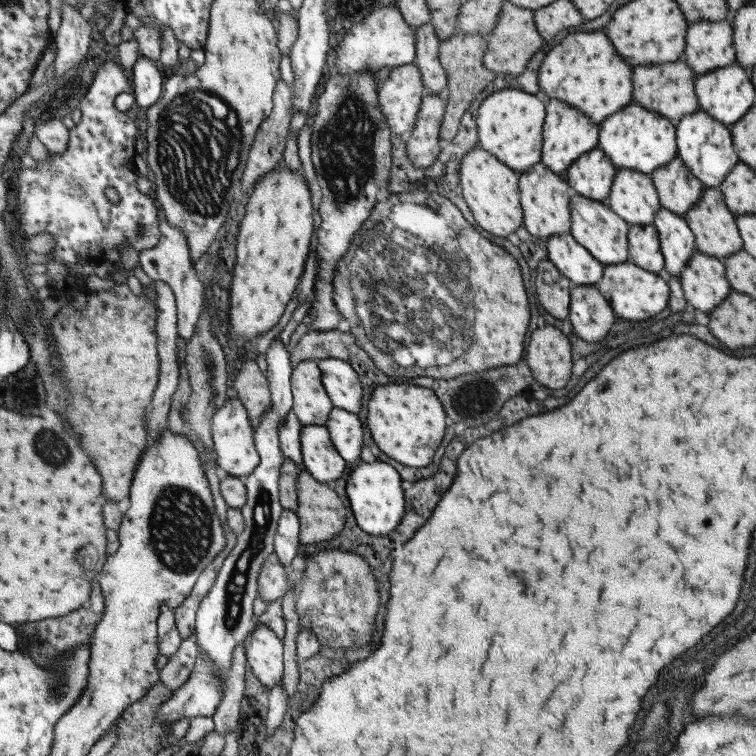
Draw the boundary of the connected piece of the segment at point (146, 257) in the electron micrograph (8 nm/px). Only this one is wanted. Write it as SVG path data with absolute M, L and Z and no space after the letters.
M166 220L160 222L160 239L156 246L144 249L139 253L139 264L143 271L154 282L162 280L173 290L175 301L177 304L177 333L185 340L190 339L194 335L196 323L200 319L202 309L204 308L204 294L206 293L204 284L198 279L192 257L190 257L190 249L188 249L188 241L182 229L178 226L170 225Z

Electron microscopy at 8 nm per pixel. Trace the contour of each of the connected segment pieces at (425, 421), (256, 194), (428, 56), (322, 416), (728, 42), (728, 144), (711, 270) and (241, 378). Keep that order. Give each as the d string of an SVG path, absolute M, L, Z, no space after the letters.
M390 384L378 386L368 402L368 427L382 453L412 468L424 468L432 462L446 434L446 412L430 388Z
M281 163L278 164L278 170L272 169L266 175L263 175L257 184L254 187L254 190L250 194L250 200L248 204L245 206L245 216L242 222L239 225L239 232L237 237L237 245L236 245L236 262L234 266L234 272L232 276L230 291L229 291L229 332L231 334L236 334L238 336L242 336L247 340L254 341L257 337L259 337L262 333L268 332L275 324L278 323L282 314L286 310L286 306L288 306L288 302L290 302L292 298L292 294L296 292L296 286L300 282L300 278L302 273L304 272L304 263L308 258L308 254L310 254L310 244L312 244L312 234L315 231L315 217L314 217L314 205L312 205L312 193L310 193L310 189L308 189L308 183L306 183L306 179L304 175L302 175L301 169L290 169L286 164Z
M426 23L414 29L416 37L416 60L420 67L422 81L427 93L444 94L448 87L447 72L438 57L441 40L436 35L432 23Z
M306 360L296 364L290 376L290 384L293 396L292 411L296 414L299 422L302 425L326 425L330 410L335 406L332 405L324 385L322 385L322 371L320 371L317 361Z
M698 21L689 25L682 59L690 70L704 75L736 61L734 30L728 22Z
M703 109L686 114L676 123L675 127L679 157L705 187L718 188L730 170L739 162L731 129L724 126L722 122L714 120Z
M699 251L686 262L679 281L689 308L705 315L728 298L733 289L726 278L723 261Z
M246 362L242 372L238 374L234 388L238 390L238 397L248 413L249 419L260 417L262 412L270 406L271 392L269 382L256 362Z

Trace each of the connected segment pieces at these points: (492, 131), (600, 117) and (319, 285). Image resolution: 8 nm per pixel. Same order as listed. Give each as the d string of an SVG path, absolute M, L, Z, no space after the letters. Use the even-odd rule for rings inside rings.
M503 85L482 100L477 109L478 146L519 173L541 162L546 106L534 94Z
M604 30L574 33L548 51L538 67L538 84L548 98L566 102L599 125L633 102L632 68L620 58Z
M362 71L361 74L351 76L338 76L332 74L326 83L324 92L318 99L318 112L310 120L312 127L311 146L312 162L316 171L316 176L321 188L322 198L318 205L320 226L316 230L318 246L316 258L318 263L318 274L315 276L313 293L314 301L312 307L307 312L312 318L312 326L316 331L326 331L337 329L342 315L334 305L334 274L336 274L336 264L340 258L346 256L346 252L354 240L354 234L360 230L370 219L370 212L374 204L378 202L388 188L390 180L390 168L392 168L392 142L390 136L393 132L388 126L388 121L378 105L378 86L374 82L372 71Z

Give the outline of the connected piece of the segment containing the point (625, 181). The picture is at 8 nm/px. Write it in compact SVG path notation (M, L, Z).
M628 169L617 170L606 202L620 218L636 226L653 224L662 207L651 175Z

